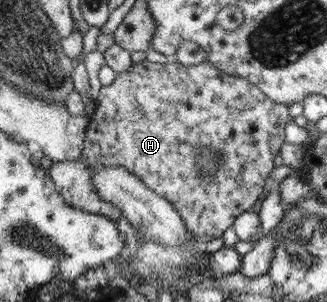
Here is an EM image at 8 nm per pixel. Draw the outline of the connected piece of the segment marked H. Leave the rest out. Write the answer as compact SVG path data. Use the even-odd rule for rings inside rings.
M175 58L165 65L145 59L139 63L132 62L129 70L117 72L111 84L100 87L93 103L80 159L60 163L52 161L50 166L49 177L61 199L83 212L105 214L112 221L119 219L117 210L109 212L107 204L99 200L86 166L120 166L167 200L198 244L221 237L241 212L251 210L263 190L265 178L274 167L273 158L284 143L284 126L289 118L287 105L269 100L248 80L225 74L208 62L185 66Z

